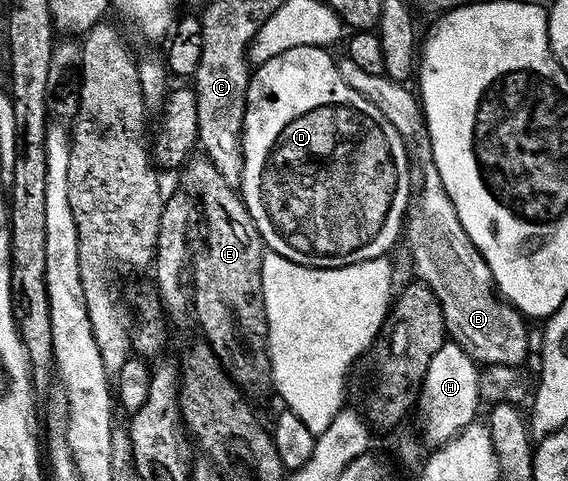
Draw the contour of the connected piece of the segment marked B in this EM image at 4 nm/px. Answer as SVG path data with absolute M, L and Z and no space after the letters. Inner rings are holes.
M431 162L425 163L424 173L418 176L418 191L414 203L406 216L406 240L412 251L412 268L416 271L415 279L421 284L430 286L442 306L444 325L451 343L462 346L471 360L477 365L514 364L523 365L528 356L528 328L525 317L513 308L499 292L492 281L490 266L486 266L486 258L470 242L466 230L462 230L462 222L458 222L458 210L454 210L454 202L446 194L442 186L442 178L438 178L438 170Z

